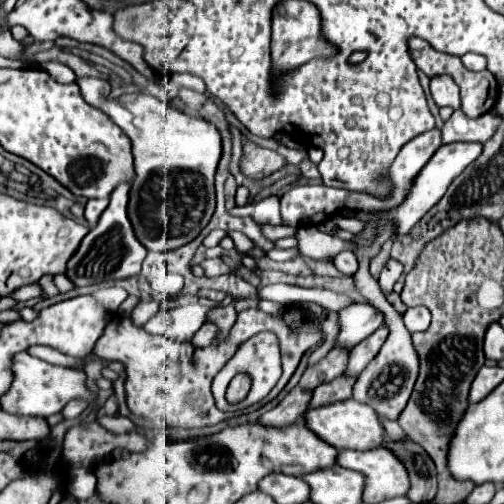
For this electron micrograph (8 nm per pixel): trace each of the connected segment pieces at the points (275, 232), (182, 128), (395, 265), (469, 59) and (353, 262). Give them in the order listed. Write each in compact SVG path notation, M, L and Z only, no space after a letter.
M260 225L260 227L263 234L271 240L277 240L285 237L293 237L297 229L296 227L271 225Z
M125 93L119 99L95 99L95 107L111 117L111 121L131 139L137 177L129 191L127 217L141 245L151 251L171 251L193 241L215 213L215 173L223 151L217 125L199 115L187 115L147 93Z
M391 258L388 259L378 280L379 285L381 285L381 290L385 295L391 292L393 285L395 285L403 271L404 267L401 263Z
M467 53L467 55L461 57L461 61L463 61L463 65L465 65L467 69L471 69L471 71L481 71L481 69L487 67L487 57L485 57L485 55Z
M343 251L335 257L335 267L343 273L343 275L355 275L359 269L359 259L355 257L353 251Z

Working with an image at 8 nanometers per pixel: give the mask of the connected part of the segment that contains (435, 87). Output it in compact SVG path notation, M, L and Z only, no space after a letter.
M435 75L431 77L431 95L433 101L443 107L449 105L453 109L459 109L461 101L459 101L459 87L455 85L455 81L449 75Z

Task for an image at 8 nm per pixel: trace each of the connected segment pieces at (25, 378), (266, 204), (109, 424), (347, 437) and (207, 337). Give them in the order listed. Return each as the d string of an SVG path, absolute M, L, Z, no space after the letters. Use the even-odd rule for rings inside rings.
M21 351L13 357L13 369L17 369L15 381L13 381L11 389L1 397L1 409L11 415L35 415L35 417L47 419L49 415L59 413L73 399L87 401L89 405L95 399L93 393L85 385L85 381L87 381L85 371L51 365L47 361L41 361L33 355L29 355L27 351Z
M269 195L261 201L249 203L245 207L235 207L231 213L241 215L241 217L251 217L255 223L271 223L271 225L281 225L279 217L279 207L277 207L277 195Z
M113 415L113 417L99 417L99 421L103 423L103 427L107 427L113 433L125 433L125 431L135 431L137 427L131 423L131 419L121 417L121 415Z
M345 399L335 405L309 409L309 413L305 413L305 425L311 431L315 431L323 441L331 443L339 451L343 451L343 449L359 449L359 451L375 449L383 443L383 433L385 433L375 409L371 409L369 405L359 403L355 399Z
M203 325L197 333L195 333L195 337L193 337L193 345L195 347L207 347L207 341L211 341L211 337L215 335L215 329L211 329L211 325Z

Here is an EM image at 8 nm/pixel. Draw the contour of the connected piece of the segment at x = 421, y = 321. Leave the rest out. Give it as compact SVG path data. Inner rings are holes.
M409 307L405 313L403 313L403 321L405 321L405 327L415 333L415 331L425 331L431 323L431 313L427 307Z

